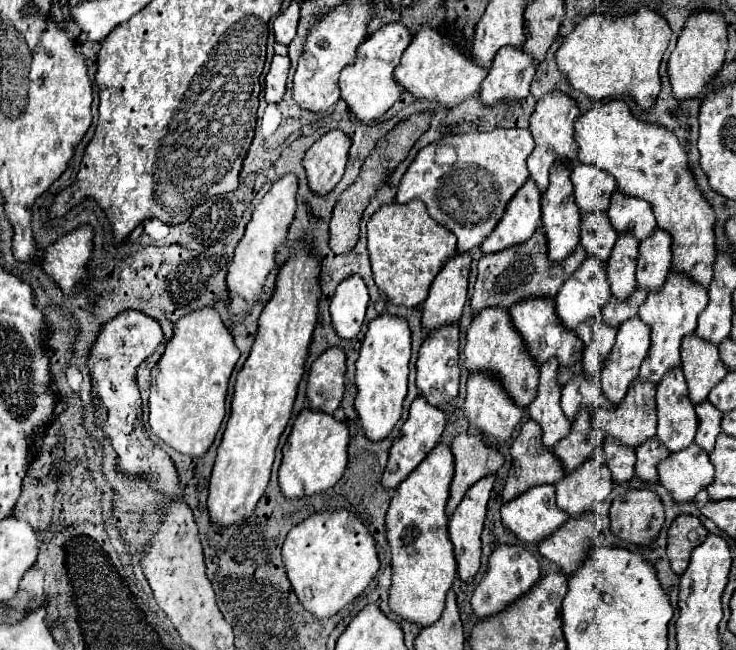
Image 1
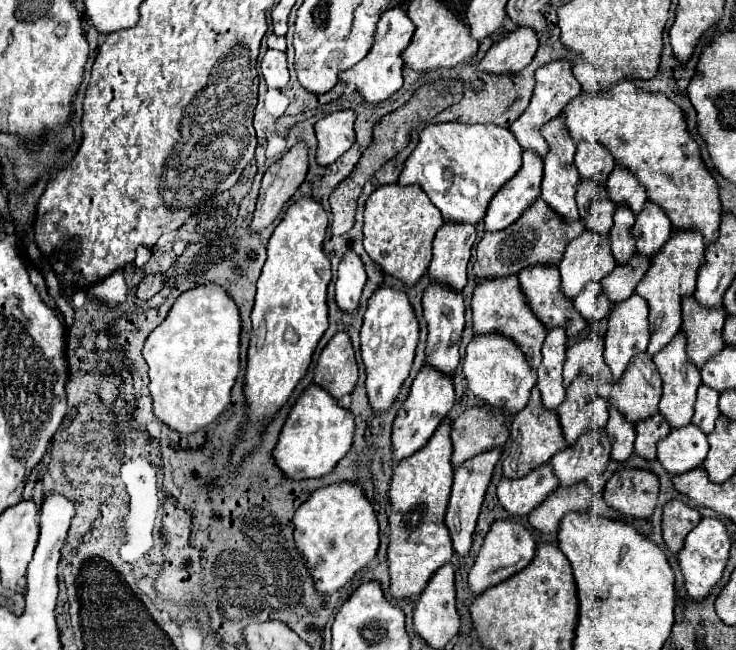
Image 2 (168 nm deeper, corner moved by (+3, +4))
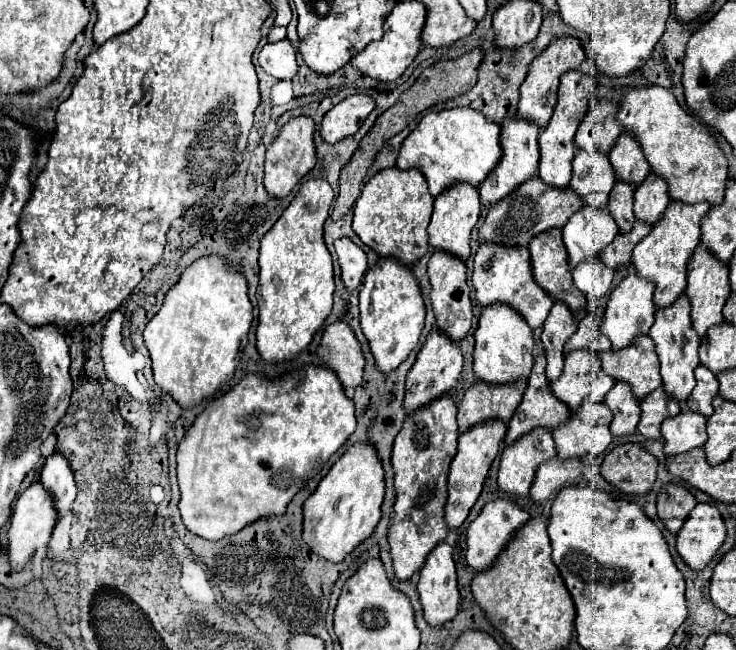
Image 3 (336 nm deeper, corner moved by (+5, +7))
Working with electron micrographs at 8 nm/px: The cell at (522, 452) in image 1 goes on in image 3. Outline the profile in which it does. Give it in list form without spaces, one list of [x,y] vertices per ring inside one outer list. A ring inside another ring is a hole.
[[[539,352],[533,358],[533,370],[529,374],[529,384],[517,406],[513,418],[509,420],[509,430],[505,444],[513,444],[519,436],[527,434],[537,426],[557,428],[569,418],[569,408],[551,392],[549,380],[545,378],[545,356]]]

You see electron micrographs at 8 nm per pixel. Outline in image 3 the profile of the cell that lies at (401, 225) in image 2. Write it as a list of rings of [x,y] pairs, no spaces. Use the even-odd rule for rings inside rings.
[[[397,166],[379,170],[365,186],[353,208],[353,232],[379,256],[395,256],[403,264],[413,264],[429,250],[427,226],[431,222],[433,196],[419,170],[399,170]]]

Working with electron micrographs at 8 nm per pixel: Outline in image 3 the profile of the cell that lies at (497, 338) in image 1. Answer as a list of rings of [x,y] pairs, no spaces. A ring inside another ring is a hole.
[[[481,242],[475,254],[473,286],[477,290],[475,296],[481,302],[481,306],[505,302],[515,310],[519,310],[533,330],[543,326],[553,306],[553,300],[549,298],[549,294],[533,278],[531,254],[527,246],[493,246],[493,242]]]

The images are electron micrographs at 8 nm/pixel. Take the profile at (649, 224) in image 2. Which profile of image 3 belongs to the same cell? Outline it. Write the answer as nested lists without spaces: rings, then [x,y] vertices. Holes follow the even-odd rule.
[[[649,172],[647,178],[641,182],[641,186],[637,186],[635,190],[635,216],[639,220],[655,224],[663,216],[669,202],[671,198],[665,190],[665,182],[661,182],[657,174]]]

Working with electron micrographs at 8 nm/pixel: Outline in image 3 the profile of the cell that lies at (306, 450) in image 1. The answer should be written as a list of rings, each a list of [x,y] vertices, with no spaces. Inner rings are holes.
[[[309,364],[279,378],[265,378],[263,374],[247,372],[235,386],[231,386],[227,392],[221,392],[207,404],[207,408],[195,418],[193,426],[179,442],[179,510],[185,528],[203,540],[217,542],[225,536],[231,536],[233,532],[237,534],[261,518],[285,514],[285,506],[301,490],[301,484],[319,474],[329,456],[345,444],[353,430],[355,408],[345,396],[341,380],[337,374],[333,374],[333,370]],[[249,416],[255,416],[261,422],[257,430],[247,430]]]

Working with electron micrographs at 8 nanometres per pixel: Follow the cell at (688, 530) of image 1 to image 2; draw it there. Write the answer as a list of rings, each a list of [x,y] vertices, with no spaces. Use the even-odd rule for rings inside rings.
[[[669,501],[663,507],[663,541],[673,555],[677,555],[683,549],[687,533],[695,529],[699,521],[699,511],[683,501]]]

